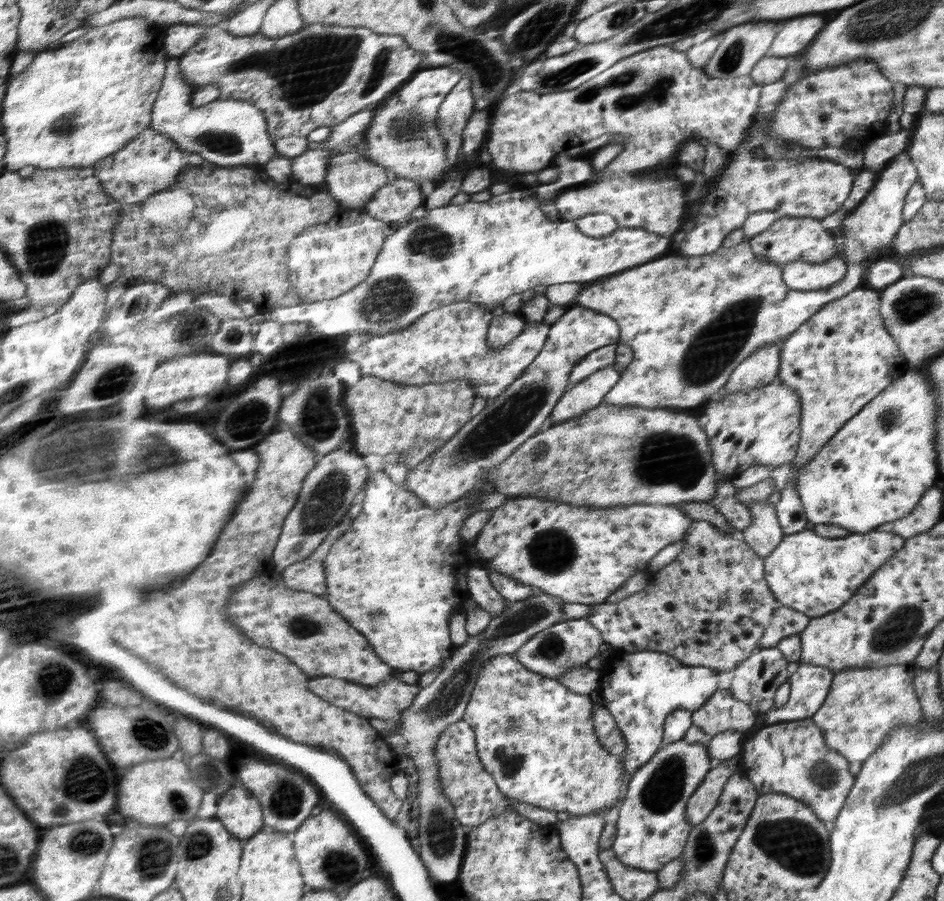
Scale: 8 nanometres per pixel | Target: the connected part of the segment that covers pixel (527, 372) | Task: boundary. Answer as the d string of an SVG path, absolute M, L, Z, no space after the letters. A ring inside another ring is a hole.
M579 305L567 307L564 314L551 324L546 344L532 364L524 369L522 376L498 397L488 401L485 408L466 422L440 450L408 472L408 492L422 500L429 510L439 510L478 488L488 469L508 459L528 438L545 427L552 410L567 392L568 376L575 369L576 362L596 349L618 342L616 328L608 315Z

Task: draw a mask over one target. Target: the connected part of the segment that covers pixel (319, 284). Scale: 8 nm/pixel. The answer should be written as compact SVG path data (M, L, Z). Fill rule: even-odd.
M339 209L326 223L310 225L291 242L287 282L292 284L300 304L338 298L362 283L370 274L384 243L383 222L362 209Z

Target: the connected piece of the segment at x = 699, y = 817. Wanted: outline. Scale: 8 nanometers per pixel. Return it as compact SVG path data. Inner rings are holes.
M741 754L726 763L717 764L716 768L708 773L707 778L704 778L703 784L688 799L686 811L690 826L693 827L704 822L708 814L711 814L712 809L719 804L719 798L723 794L730 775L735 773L740 757Z

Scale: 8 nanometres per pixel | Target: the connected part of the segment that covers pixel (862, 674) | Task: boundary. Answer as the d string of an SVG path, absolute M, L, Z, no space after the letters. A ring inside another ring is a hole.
M908 665L840 670L840 672L834 673L831 692L828 693L823 706L820 706L818 712L811 719L826 737L828 747L836 750L837 754L842 755L847 762L864 764L876 754L876 750L882 746L886 734L892 728L920 724L922 710L920 710L918 696L914 692L916 692L914 690L914 672L912 672L911 666Z

